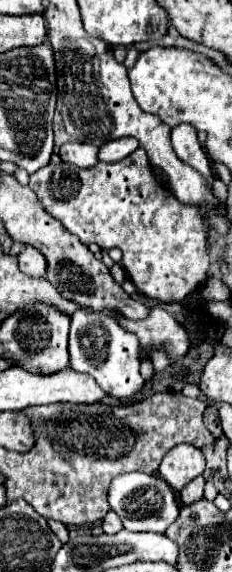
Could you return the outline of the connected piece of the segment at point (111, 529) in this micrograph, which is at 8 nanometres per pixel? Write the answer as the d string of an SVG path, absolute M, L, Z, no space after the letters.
M109 511L109 513L105 515L105 519L103 519L103 531L105 531L107 535L115 535L115 533L119 533L121 529L123 529L121 519L115 515L115 511Z

